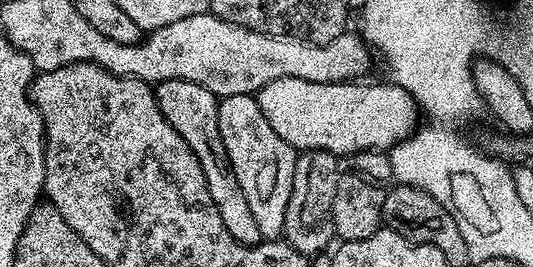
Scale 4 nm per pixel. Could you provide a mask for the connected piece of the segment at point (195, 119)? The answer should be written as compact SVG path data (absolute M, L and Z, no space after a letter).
M185 79L158 82L154 91L157 107L161 107L161 115L169 119L173 131L177 131L177 135L181 135L181 139L189 143L193 155L197 155L201 171L205 171L205 183L209 183L209 195L213 195L213 203L217 203L217 211L221 211L221 223L225 223L225 231L229 231L229 235L233 235L237 243L258 245L264 238L253 219L253 210L245 199L245 191L241 191L241 183L237 183L237 175L221 139L221 127L217 123L220 98L205 87L189 83Z

